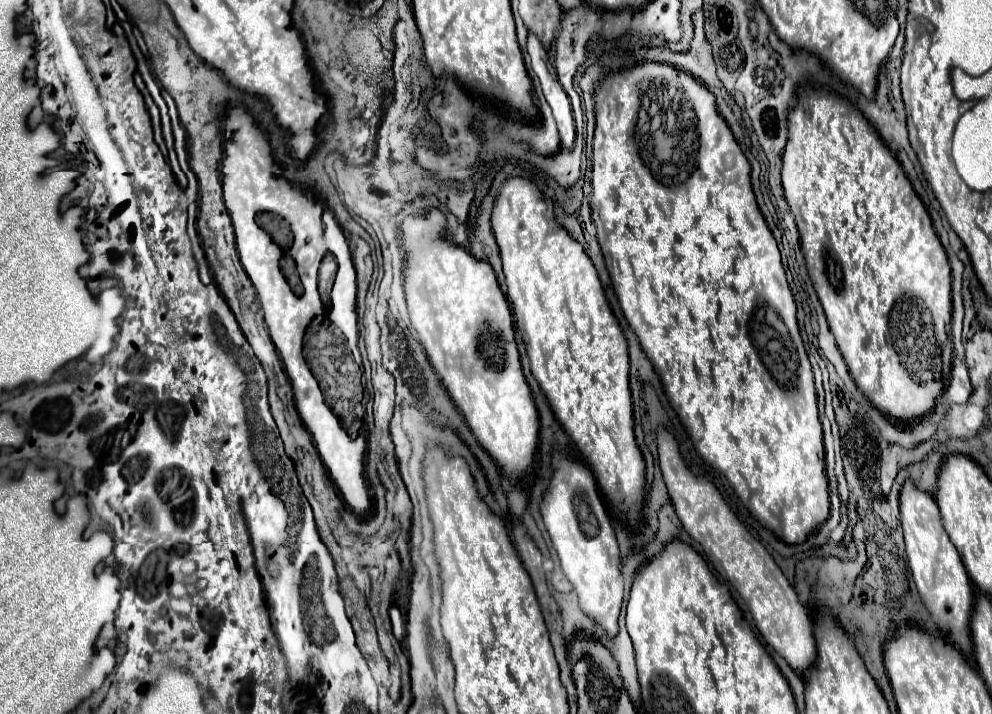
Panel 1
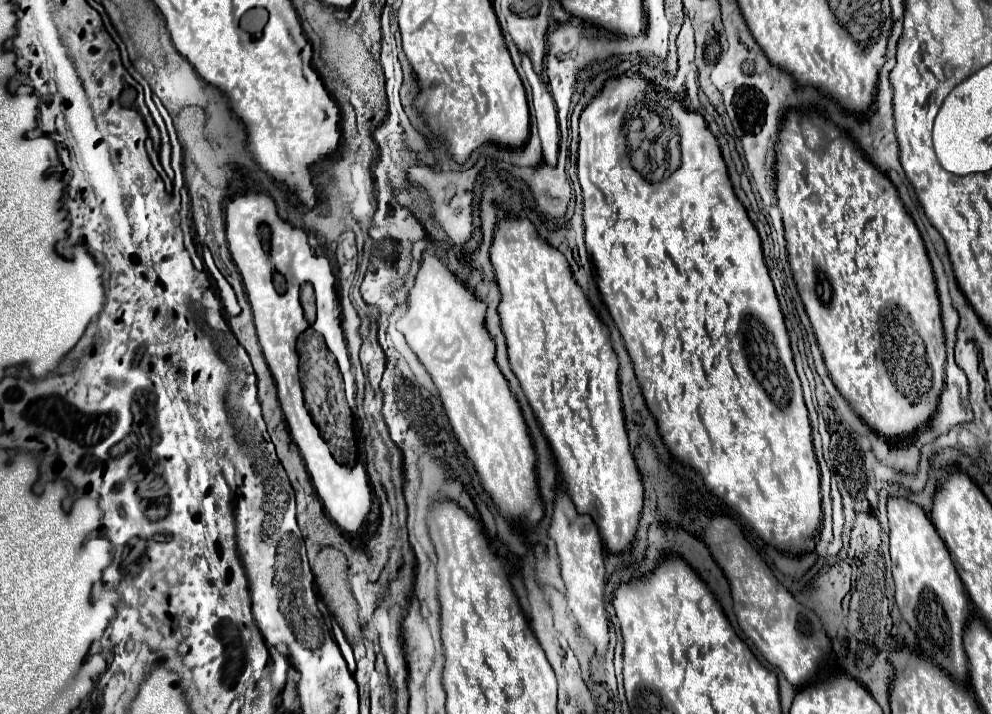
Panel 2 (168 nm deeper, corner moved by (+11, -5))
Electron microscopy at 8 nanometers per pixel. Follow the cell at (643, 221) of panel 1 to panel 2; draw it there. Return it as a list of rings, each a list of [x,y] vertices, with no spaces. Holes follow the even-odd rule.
[[[638,67],[632,69],[634,73],[628,73],[624,77],[612,79],[612,83],[606,83],[602,93],[594,97],[592,103],[588,103],[586,113],[580,115],[580,151],[578,151],[578,179],[582,185],[582,197],[584,197],[584,229],[586,229],[586,249],[596,269],[596,283],[602,293],[602,299],[616,323],[616,327],[622,333],[622,339],[626,343],[626,349],[630,353],[636,377],[640,381],[646,405],[650,413],[654,415],[660,435],[670,449],[670,453],[680,459],[682,463],[688,463],[694,467],[706,487],[716,493],[722,499],[732,499],[732,508],[748,521],[748,525],[758,533],[762,541],[768,545],[780,549],[780,551],[812,551],[814,549],[814,531],[820,525],[822,519],[822,501],[820,501],[820,469],[814,457],[812,449],[812,431],[808,421],[808,411],[802,397],[802,385],[794,369],[794,357],[790,351],[790,339],[784,325],[784,315],[780,311],[780,303],[772,285],[772,279],[768,275],[760,235],[752,221],[748,219],[748,213],[744,205],[738,201],[726,163],[722,159],[722,151],[718,147],[716,137],[710,133],[704,117],[700,113],[692,113],[684,107],[682,101],[676,101],[660,87],[654,87],[650,81],[646,81]],[[636,107],[636,115],[626,115],[628,109]],[[676,121],[676,123],[674,123]],[[678,125],[678,127],[676,127]],[[670,127],[670,133],[680,133],[680,151],[686,155],[686,163],[680,165],[678,171],[662,171],[654,173],[654,161],[656,153],[648,153],[656,145],[656,139],[660,133]],[[640,171],[640,173],[638,173]],[[670,175],[670,177],[668,177]],[[668,177],[668,179],[666,179]],[[664,179],[664,181],[662,181]],[[650,181],[650,183],[648,183]],[[662,181],[662,183],[660,183]]]

